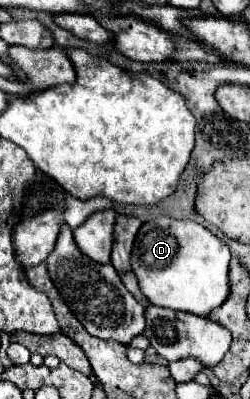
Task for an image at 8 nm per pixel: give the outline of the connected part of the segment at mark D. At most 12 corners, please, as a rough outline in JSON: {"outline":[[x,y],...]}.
{"outline":[[147,220],[131,252],[151,304],[207,316],[229,248],[205,226]]}

